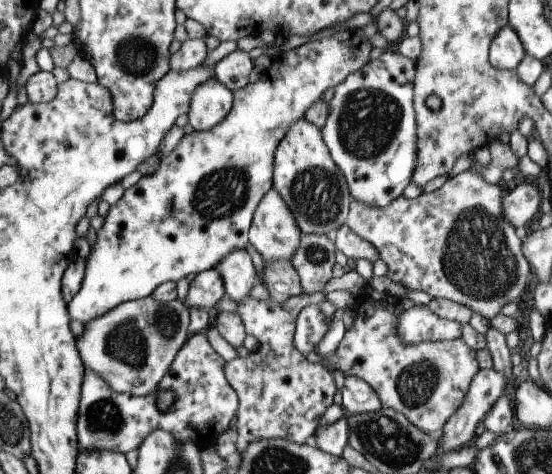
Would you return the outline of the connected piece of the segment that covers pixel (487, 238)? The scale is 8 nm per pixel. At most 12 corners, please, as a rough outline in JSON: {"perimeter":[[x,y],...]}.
{"perimeter":[[472,166],[344,225],[388,279],[479,313],[510,430],[509,346],[489,325],[532,282],[501,190]]}

